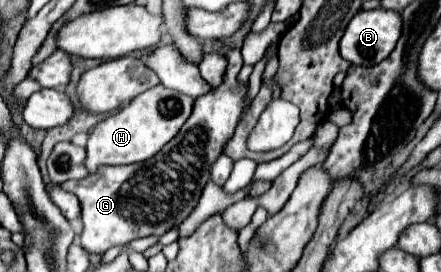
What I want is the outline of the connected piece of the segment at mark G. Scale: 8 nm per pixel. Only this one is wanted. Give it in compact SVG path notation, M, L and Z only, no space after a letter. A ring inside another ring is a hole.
M230 48L226 60L228 68L222 84L194 102L190 120L186 120L178 136L174 136L158 156L152 156L142 164L98 168L98 172L88 174L82 180L62 184L64 190L74 192L80 201L83 222L80 241L84 250L90 254L104 254L112 246L124 246L142 236L162 236L184 222L194 210L198 204L196 198L200 198L200 192L210 178L210 164L222 154L222 146L234 134L248 92L248 88L238 84L238 72L242 68L240 50Z

